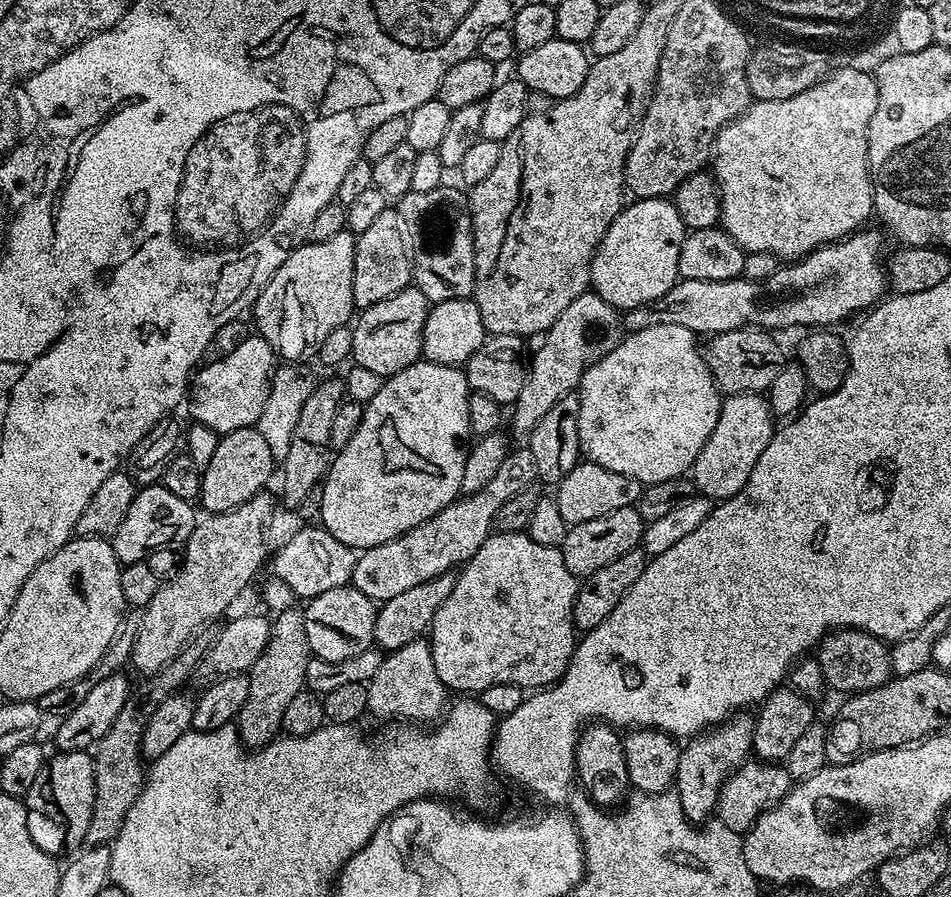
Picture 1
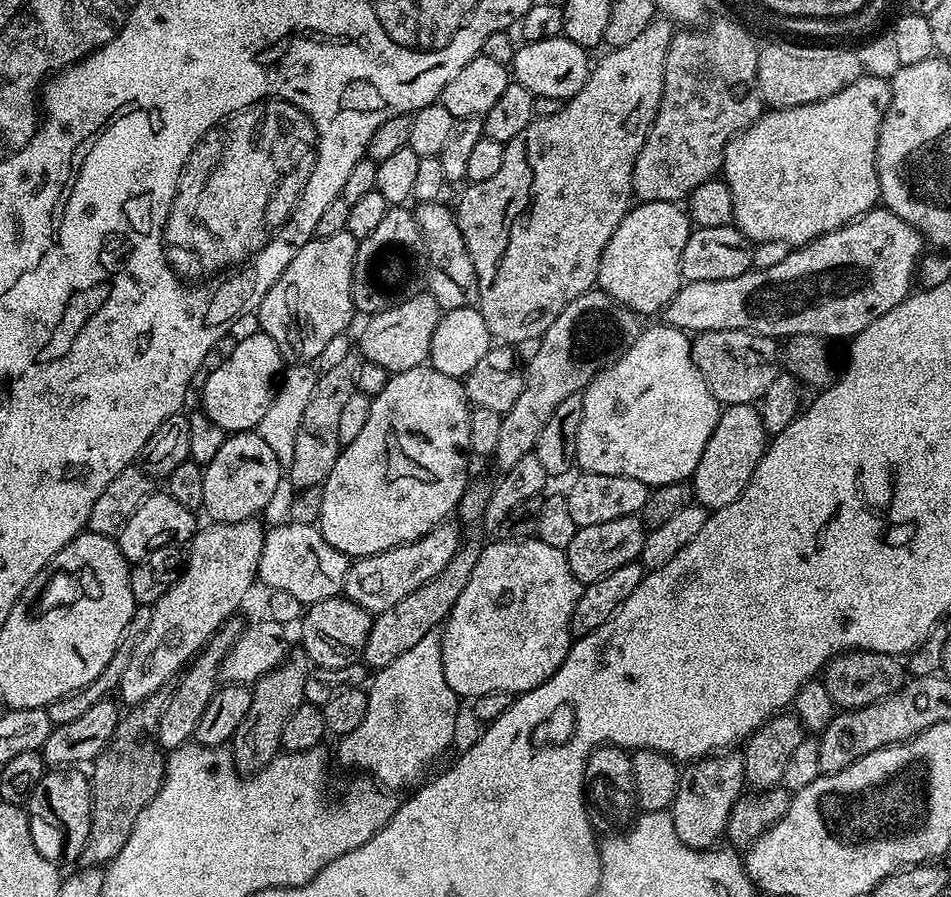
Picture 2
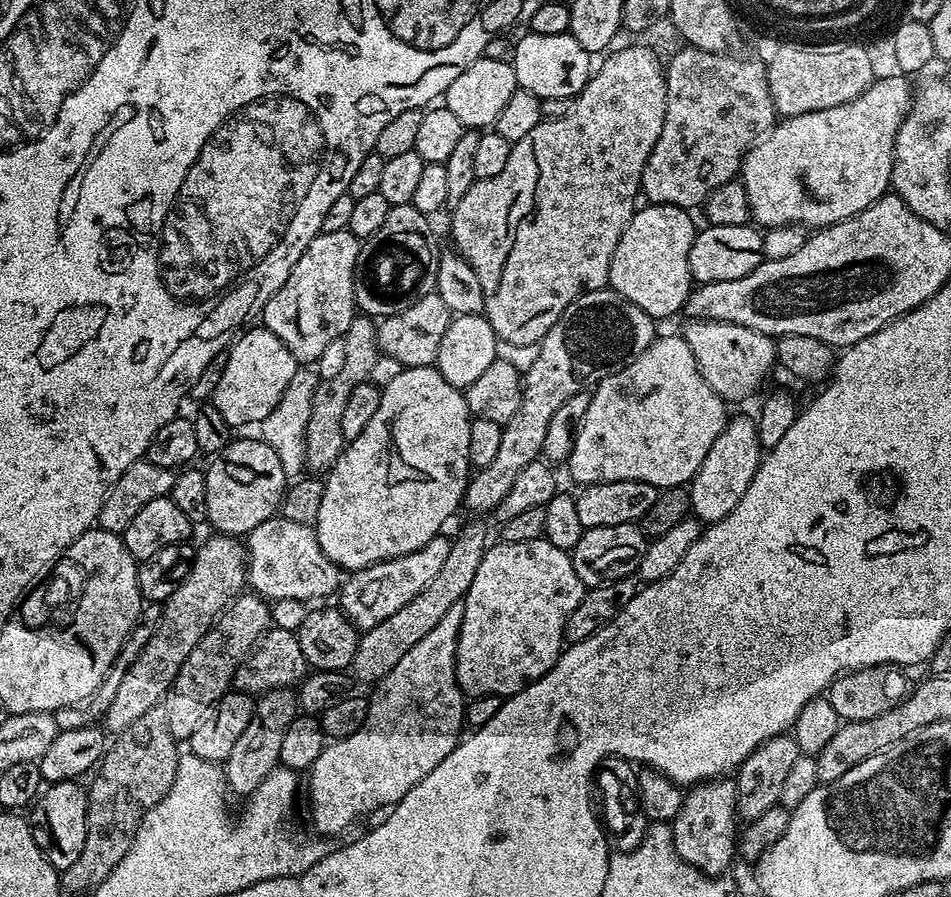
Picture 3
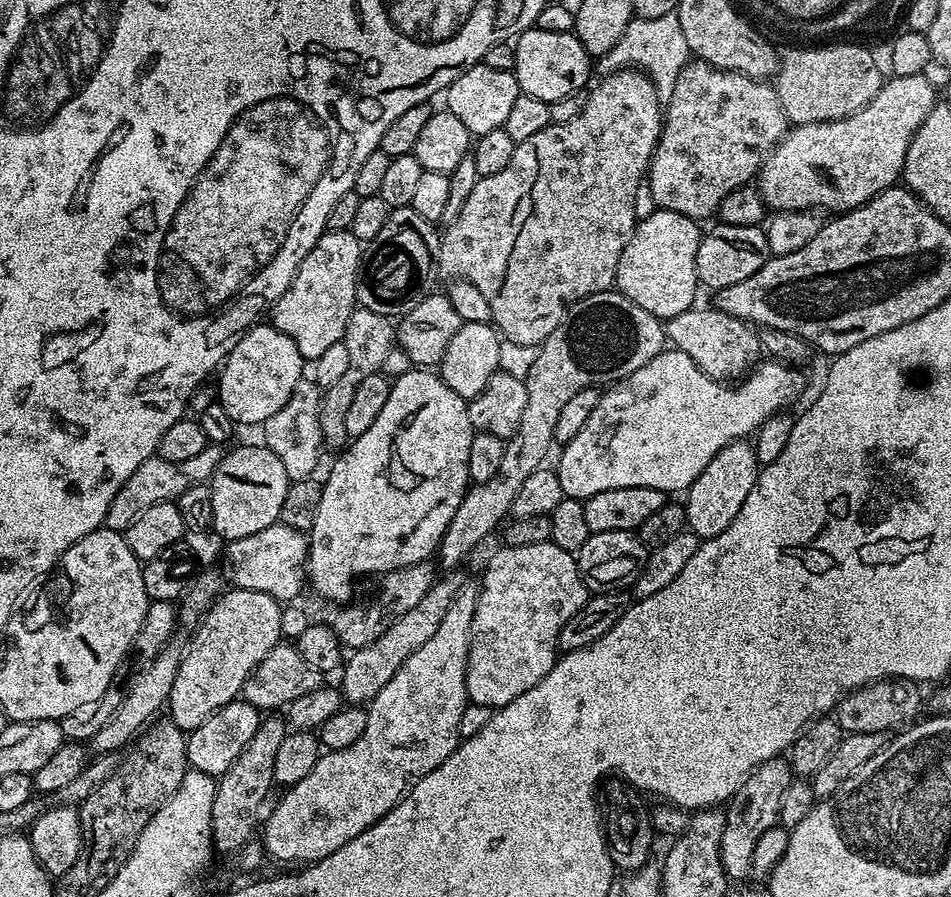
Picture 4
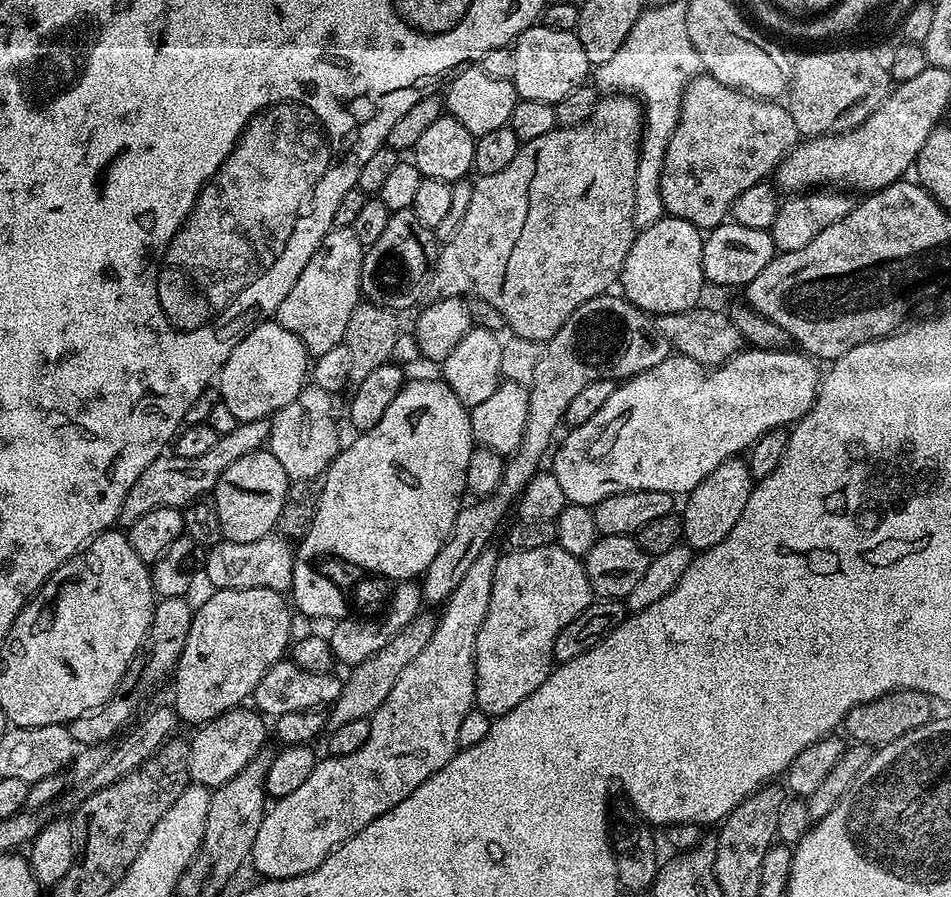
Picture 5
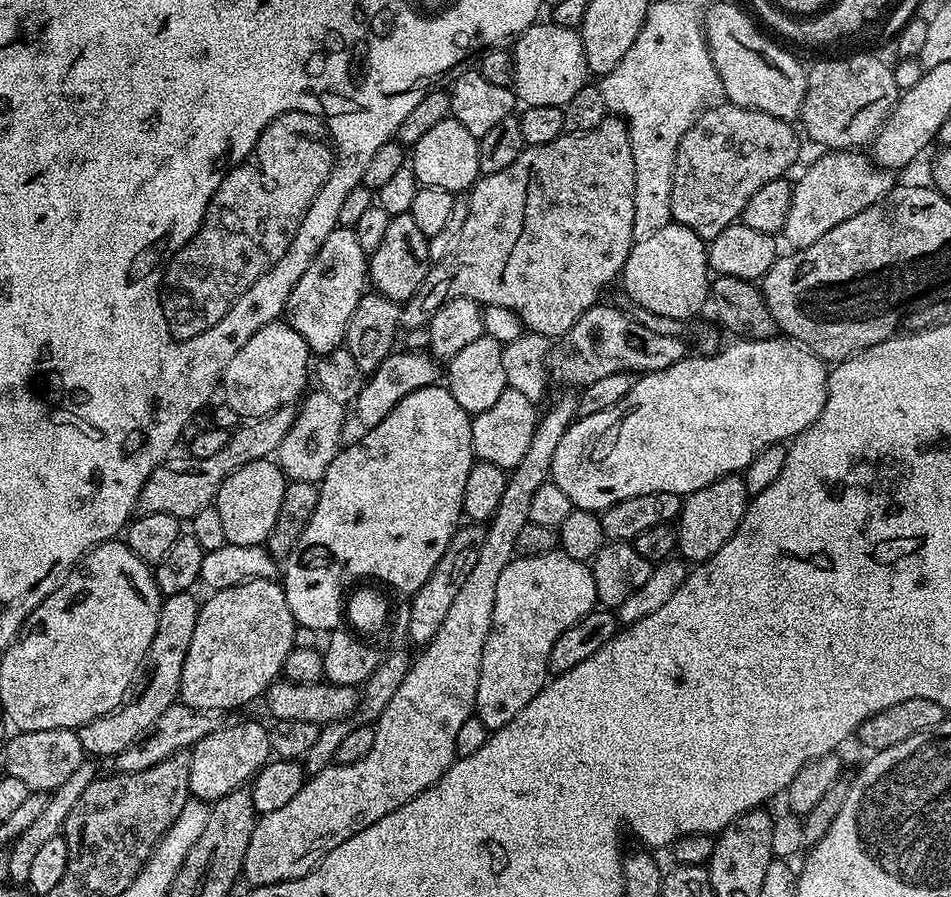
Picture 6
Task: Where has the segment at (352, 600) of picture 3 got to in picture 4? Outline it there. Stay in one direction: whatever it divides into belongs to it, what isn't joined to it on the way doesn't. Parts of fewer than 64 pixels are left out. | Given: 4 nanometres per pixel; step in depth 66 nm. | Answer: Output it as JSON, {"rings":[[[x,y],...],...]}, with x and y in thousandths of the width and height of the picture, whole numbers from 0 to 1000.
{"rings":[[[453,628],[432,629],[426,633],[420,633],[413,638],[405,638],[399,643],[400,657],[395,660],[395,666],[388,673],[370,673],[367,678],[362,678],[359,682],[353,682],[347,690],[347,699],[356,711],[359,719],[363,724],[373,725],[381,720],[389,720],[397,707],[402,707],[427,680],[433,679],[452,658],[452,653],[457,651],[461,642],[454,639]]]}

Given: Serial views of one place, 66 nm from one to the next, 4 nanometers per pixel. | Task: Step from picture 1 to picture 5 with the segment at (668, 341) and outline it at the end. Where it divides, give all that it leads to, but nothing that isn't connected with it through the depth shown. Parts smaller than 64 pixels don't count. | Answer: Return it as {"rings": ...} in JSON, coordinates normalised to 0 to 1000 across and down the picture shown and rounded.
{"rings":[[[787,386],[751,410],[714,395],[703,395],[692,408],[649,427],[646,439],[637,444],[637,453],[620,470],[600,478],[593,496],[584,501],[585,514],[578,522],[591,546],[595,546],[595,555],[604,562],[625,564],[633,555],[655,548],[729,548],[759,515],[785,505],[801,484],[815,477],[828,478],[854,456],[864,423],[863,416],[858,416],[859,402],[844,391],[833,391]]]}

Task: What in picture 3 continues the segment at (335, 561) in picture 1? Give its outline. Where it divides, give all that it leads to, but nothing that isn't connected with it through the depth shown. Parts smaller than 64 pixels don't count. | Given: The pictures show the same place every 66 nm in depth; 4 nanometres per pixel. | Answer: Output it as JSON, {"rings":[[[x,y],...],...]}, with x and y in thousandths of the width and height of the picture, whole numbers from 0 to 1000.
{"rings":[[[293,573],[285,575],[275,586],[267,586],[267,591],[259,599],[259,651],[268,663],[287,671],[294,668],[313,668],[321,671],[336,671],[340,664],[354,659],[360,650],[359,634],[346,627],[339,618],[339,609],[334,609],[331,592],[318,582],[305,582]]]}

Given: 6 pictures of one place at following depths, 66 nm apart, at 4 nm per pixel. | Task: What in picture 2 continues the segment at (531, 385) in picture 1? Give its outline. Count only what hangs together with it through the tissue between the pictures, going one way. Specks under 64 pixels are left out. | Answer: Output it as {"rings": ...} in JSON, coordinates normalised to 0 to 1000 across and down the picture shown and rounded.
{"rings":[[[624,323],[604,332],[604,337],[599,337],[599,341],[595,341],[595,346],[591,346],[591,350],[587,350],[587,355],[583,355],[583,359],[578,359],[578,363],[572,369],[567,394],[560,401],[554,402],[549,439],[545,439],[545,448],[540,448],[540,453],[536,453],[536,457],[528,463],[524,497],[519,505],[519,514],[522,513],[523,520],[526,521],[525,525],[534,526],[536,520],[540,520],[546,512],[560,507],[566,493],[566,484],[570,484],[570,475],[578,470],[578,462],[587,457],[587,452],[594,444],[613,438],[618,427],[634,410],[640,410],[650,398],[658,395],[658,390],[667,386],[674,369],[674,353],[664,348],[658,341],[654,341],[646,332],[638,330],[636,326]]]}

